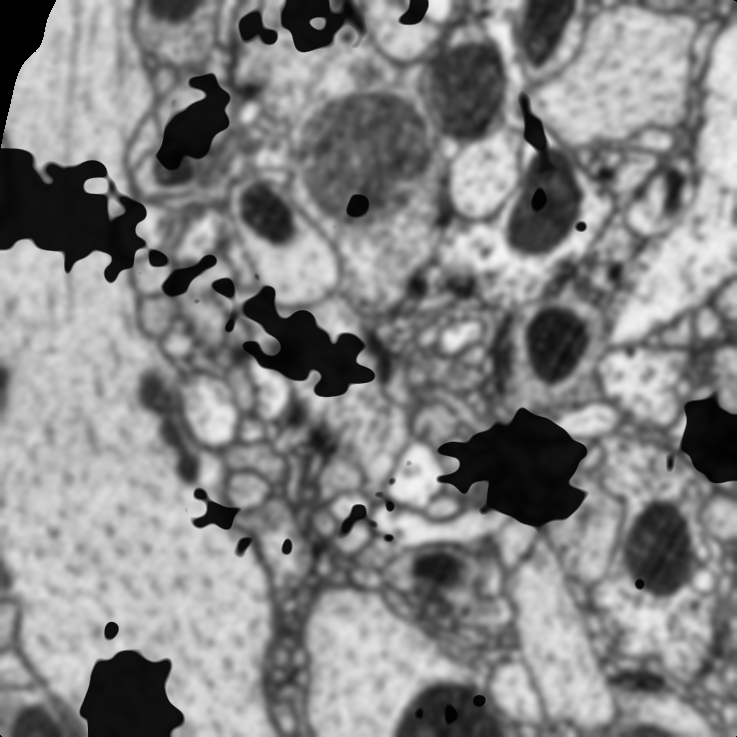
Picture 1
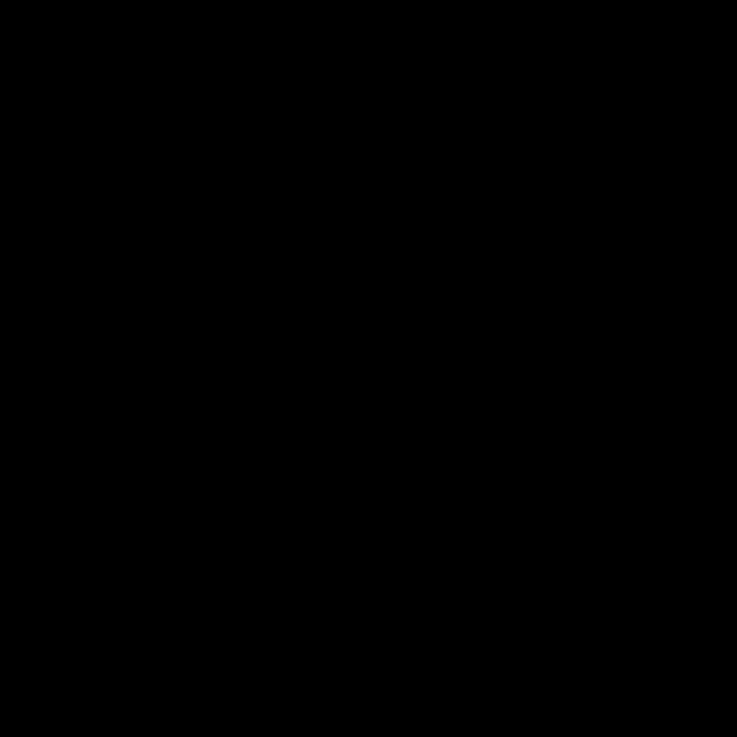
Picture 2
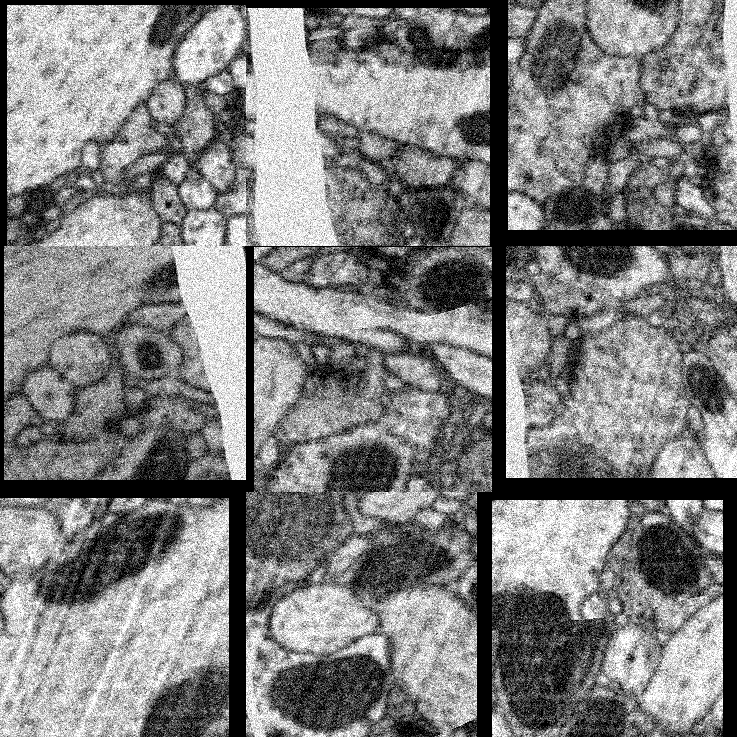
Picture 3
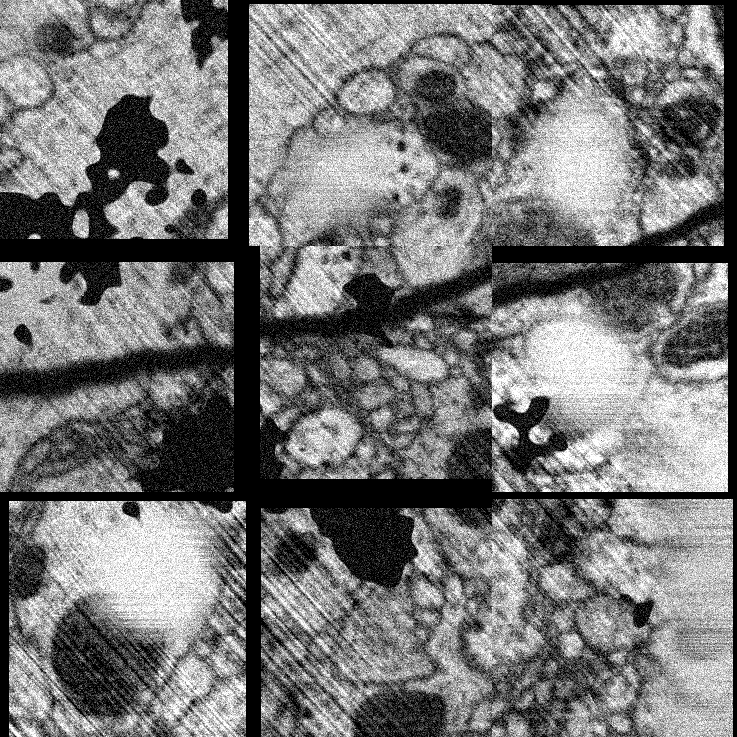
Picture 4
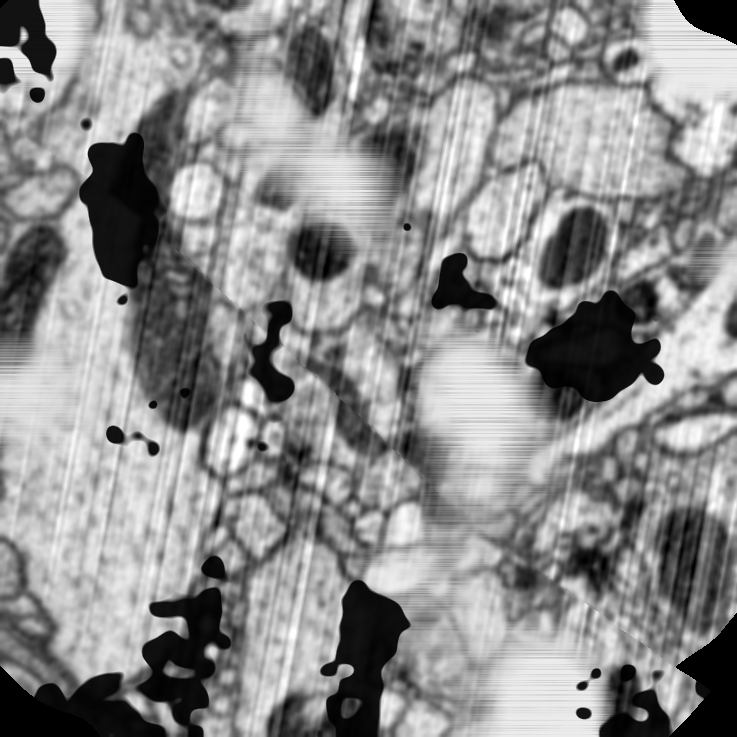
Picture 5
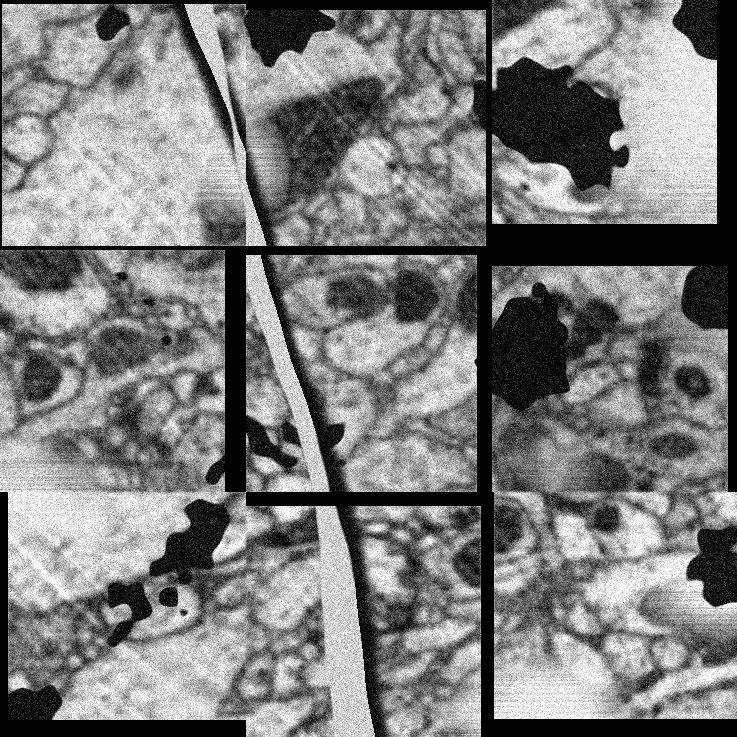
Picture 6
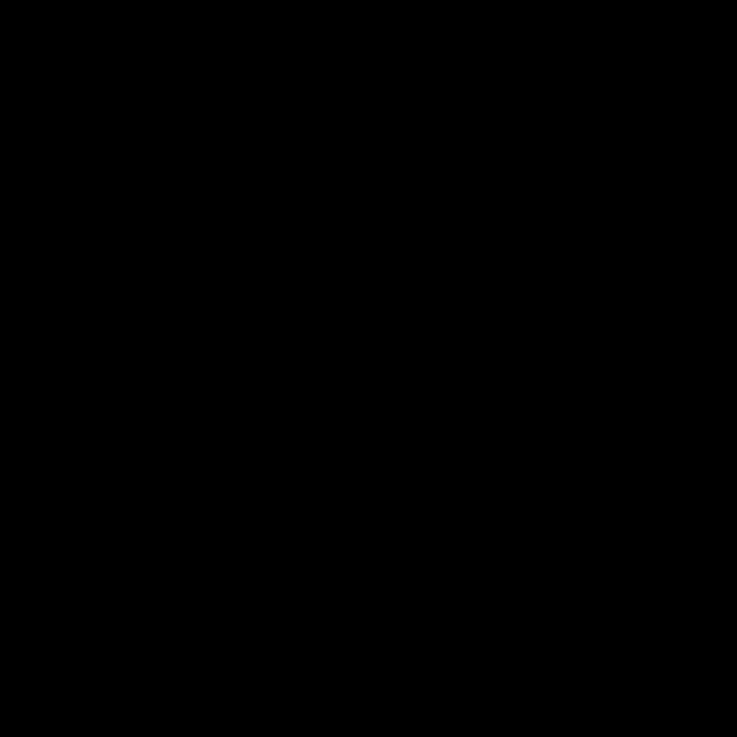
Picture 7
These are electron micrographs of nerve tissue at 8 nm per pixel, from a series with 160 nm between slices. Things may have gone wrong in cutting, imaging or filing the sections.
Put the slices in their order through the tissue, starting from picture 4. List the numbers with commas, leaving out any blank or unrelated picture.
4, 1, 3, 5, 6

